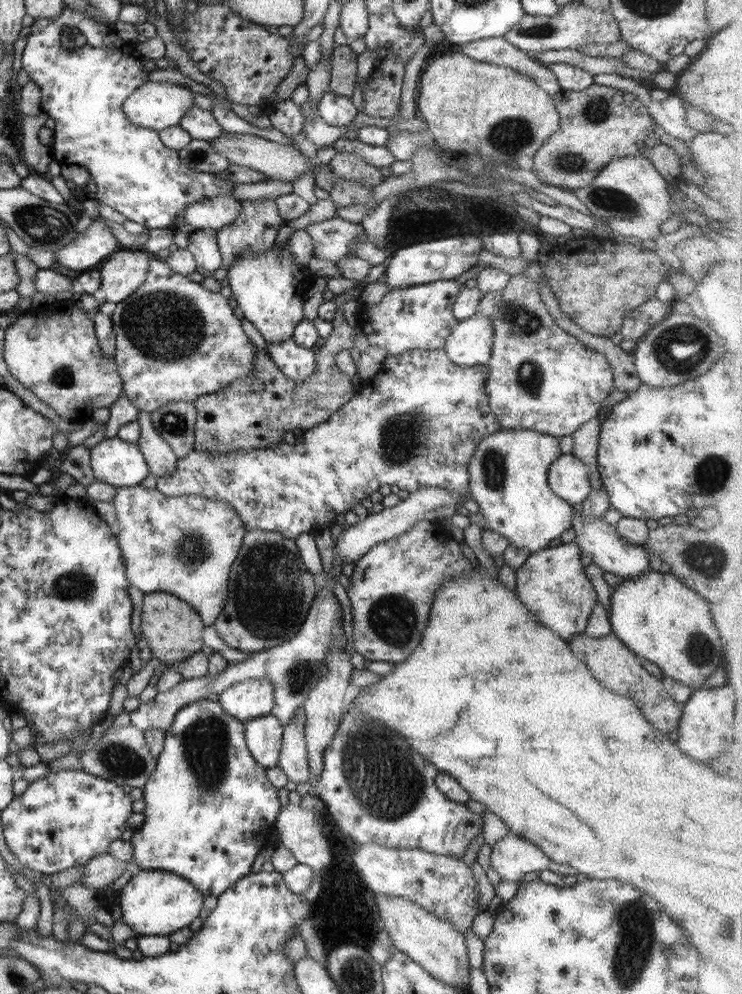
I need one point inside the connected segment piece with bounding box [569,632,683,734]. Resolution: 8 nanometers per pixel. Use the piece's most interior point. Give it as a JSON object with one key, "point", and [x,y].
{"point":[621,671]}

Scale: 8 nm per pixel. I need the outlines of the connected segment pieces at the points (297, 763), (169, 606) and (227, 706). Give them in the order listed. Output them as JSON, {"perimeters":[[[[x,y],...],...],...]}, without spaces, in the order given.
{"perimeters":[[[[303,707],[294,713],[292,720],[283,726],[278,766],[290,781],[306,783],[311,780],[311,768],[306,746],[305,724],[307,718]]],[[[169,592],[145,593],[141,613],[141,632],[148,643],[152,656],[166,665],[177,665],[189,656],[200,652],[204,646],[202,631],[205,624],[202,617],[185,600]]],[[[246,680],[219,693],[218,702],[230,715],[247,721],[270,714],[273,709],[273,684],[269,680]]]]}

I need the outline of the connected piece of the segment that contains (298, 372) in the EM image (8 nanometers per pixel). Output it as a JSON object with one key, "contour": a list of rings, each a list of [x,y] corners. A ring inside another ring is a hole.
{"contour":[[[292,337],[279,343],[267,343],[266,348],[276,366],[292,380],[304,380],[316,368],[314,351],[300,346]]]}

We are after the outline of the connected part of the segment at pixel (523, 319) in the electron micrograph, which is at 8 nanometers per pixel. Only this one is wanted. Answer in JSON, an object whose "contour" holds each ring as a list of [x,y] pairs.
{"contour":[[[526,275],[511,276],[502,290],[483,294],[476,313],[488,315],[493,322],[495,341],[490,360],[486,364],[489,368],[486,394],[488,406],[498,418],[502,430],[520,427],[560,438],[570,436],[580,426],[598,417],[602,403],[615,388],[611,364],[601,352],[588,348],[556,324],[542,302],[536,281]]]}

